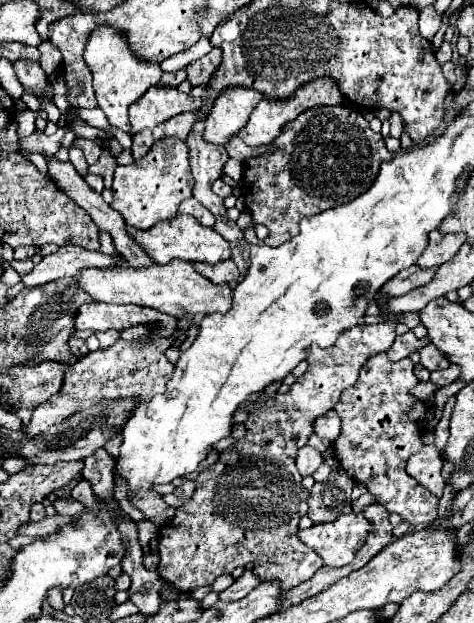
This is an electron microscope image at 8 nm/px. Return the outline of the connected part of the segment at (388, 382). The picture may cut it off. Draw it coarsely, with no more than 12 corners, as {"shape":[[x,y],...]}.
{"shape":[[372,355],[334,405],[346,473],[410,525],[440,499],[404,471],[426,403],[408,357]]}

